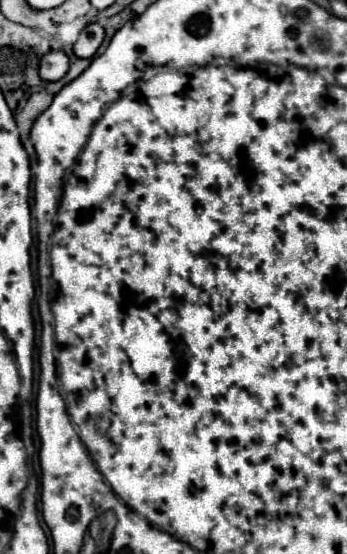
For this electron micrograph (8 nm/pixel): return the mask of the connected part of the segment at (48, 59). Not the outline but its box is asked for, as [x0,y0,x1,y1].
[41,50,69,82]

